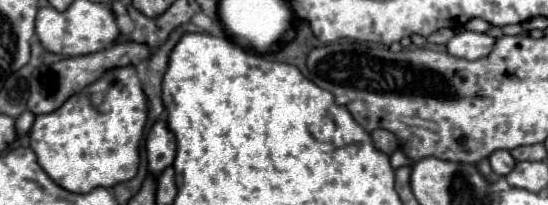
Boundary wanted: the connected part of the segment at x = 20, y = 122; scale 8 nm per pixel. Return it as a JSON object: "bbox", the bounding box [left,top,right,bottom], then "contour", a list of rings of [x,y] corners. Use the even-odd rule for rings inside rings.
{"bbox":[16,111,34,137],"contour":[[[24,111],[24,113],[16,119],[16,133],[18,133],[18,137],[22,137],[24,133],[28,133],[30,127],[32,127],[32,123],[34,123],[34,115],[32,115],[30,111]]]}

